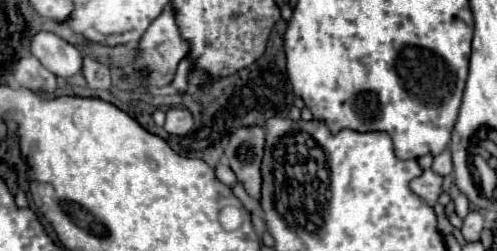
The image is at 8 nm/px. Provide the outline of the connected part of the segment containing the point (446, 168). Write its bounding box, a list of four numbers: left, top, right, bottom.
[431,150,453,176]

